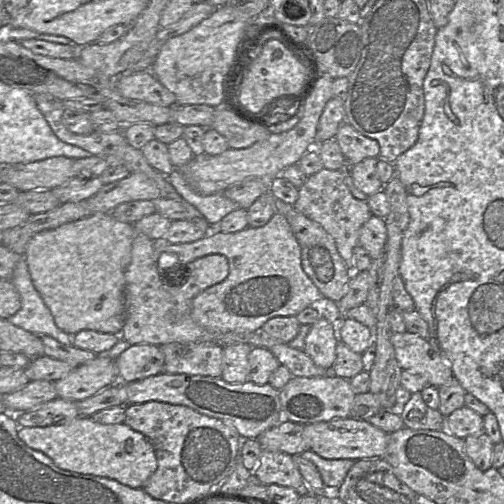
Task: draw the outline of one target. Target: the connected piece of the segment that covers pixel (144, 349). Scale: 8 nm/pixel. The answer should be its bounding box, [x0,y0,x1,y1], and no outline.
[115,344,164,382]

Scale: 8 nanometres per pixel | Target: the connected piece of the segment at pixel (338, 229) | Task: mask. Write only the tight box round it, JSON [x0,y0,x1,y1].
[293,168,372,271]

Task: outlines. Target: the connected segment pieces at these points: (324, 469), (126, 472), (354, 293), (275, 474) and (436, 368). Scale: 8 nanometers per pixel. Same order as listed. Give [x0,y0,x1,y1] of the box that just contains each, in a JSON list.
[[300,450,355,492],[18,416,157,488],[155,213,373,332],[252,450,310,496],[390,331,453,388]]

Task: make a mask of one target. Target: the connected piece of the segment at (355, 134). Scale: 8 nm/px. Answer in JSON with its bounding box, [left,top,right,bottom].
[335,121,380,165]

